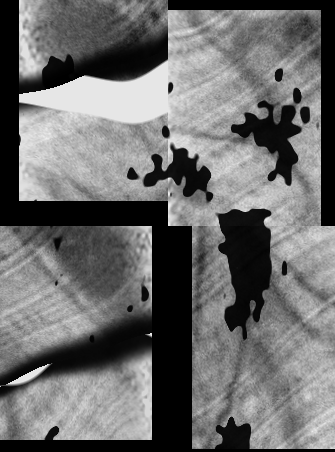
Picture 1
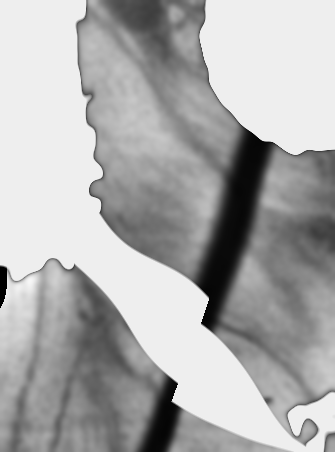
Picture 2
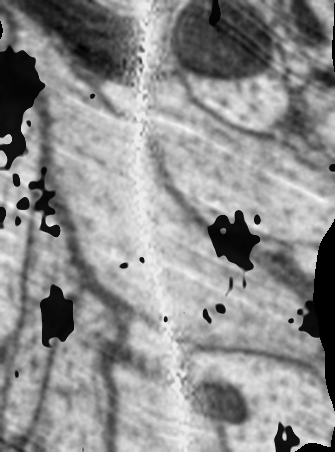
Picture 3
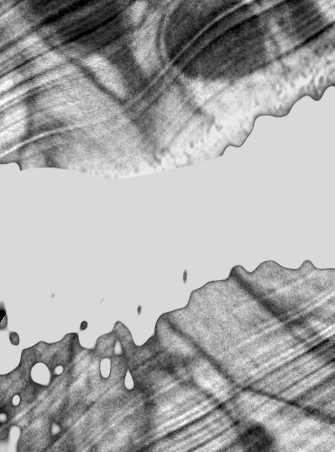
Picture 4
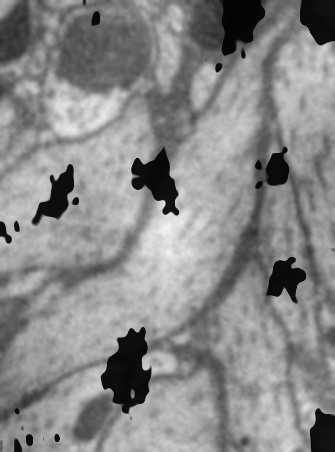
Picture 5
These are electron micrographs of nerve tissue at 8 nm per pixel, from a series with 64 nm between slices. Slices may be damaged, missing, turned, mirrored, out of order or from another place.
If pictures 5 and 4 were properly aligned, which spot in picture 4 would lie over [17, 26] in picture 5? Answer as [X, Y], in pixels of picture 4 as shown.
[308, 20]

